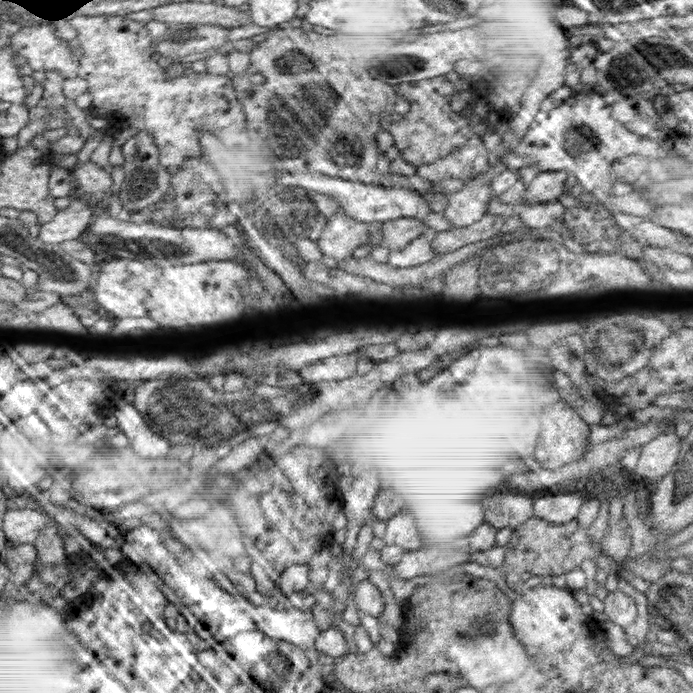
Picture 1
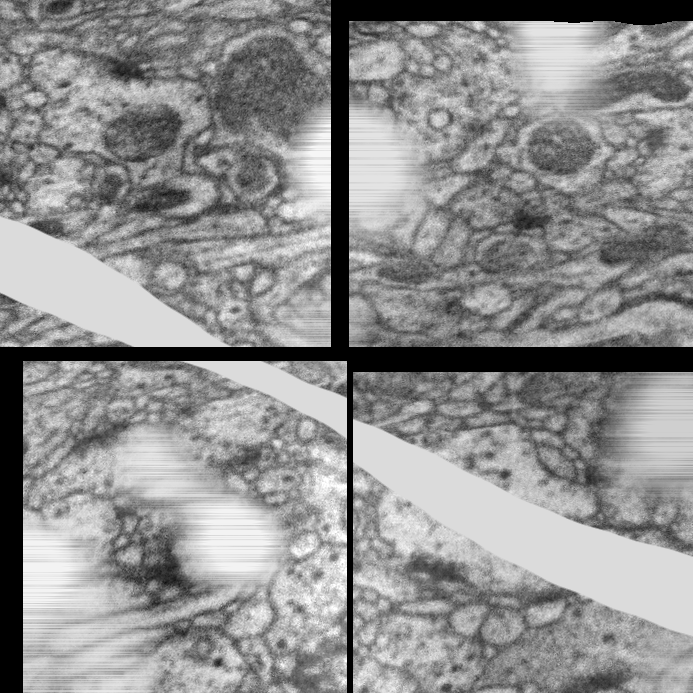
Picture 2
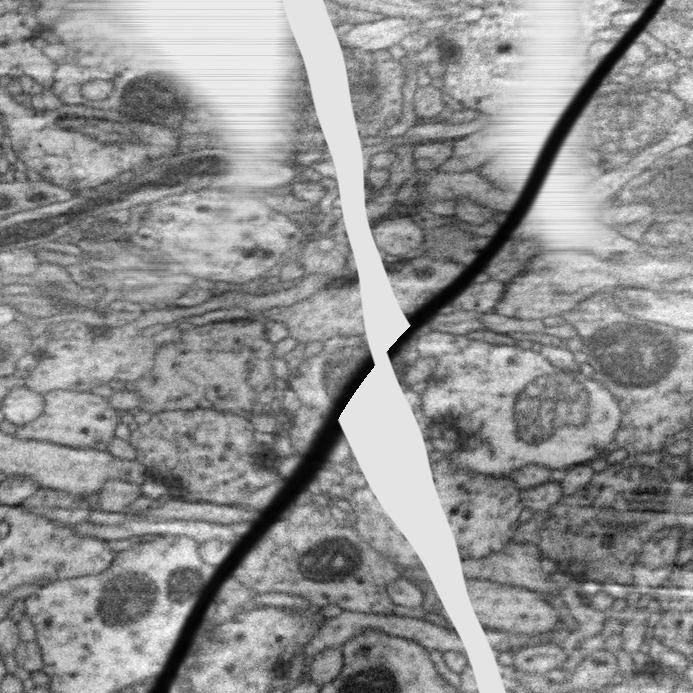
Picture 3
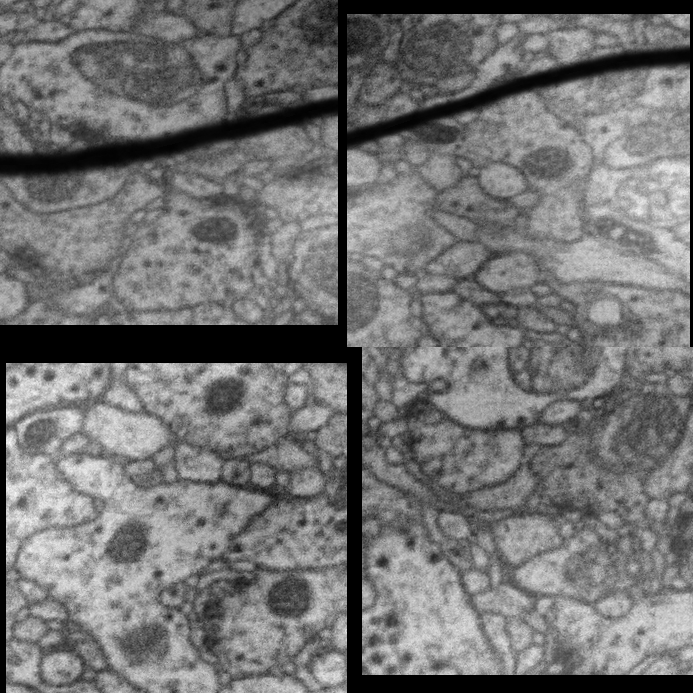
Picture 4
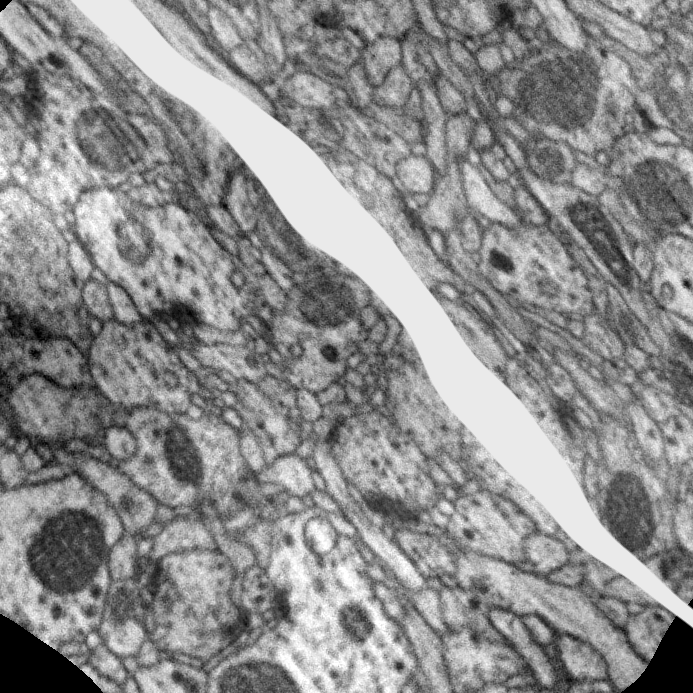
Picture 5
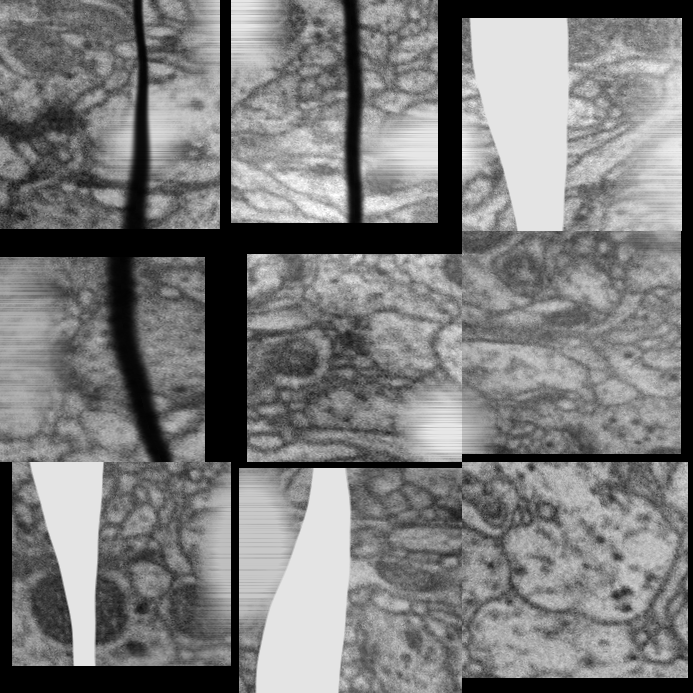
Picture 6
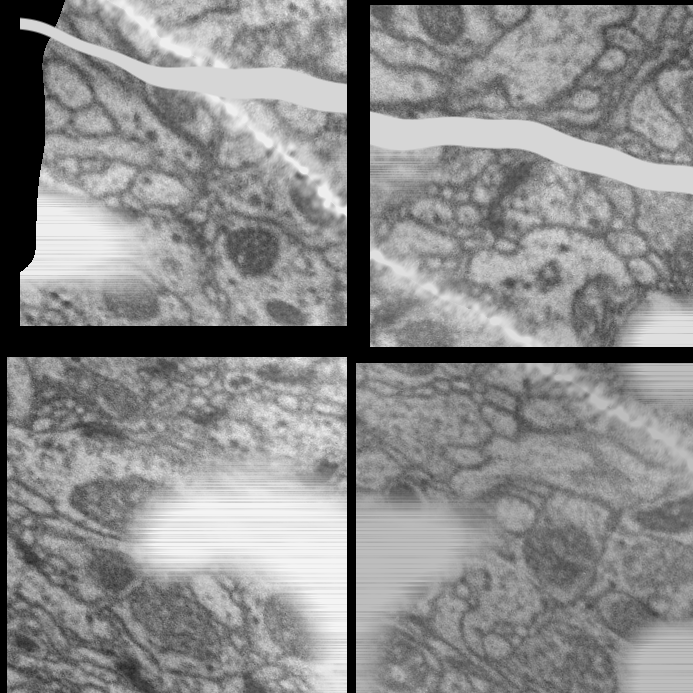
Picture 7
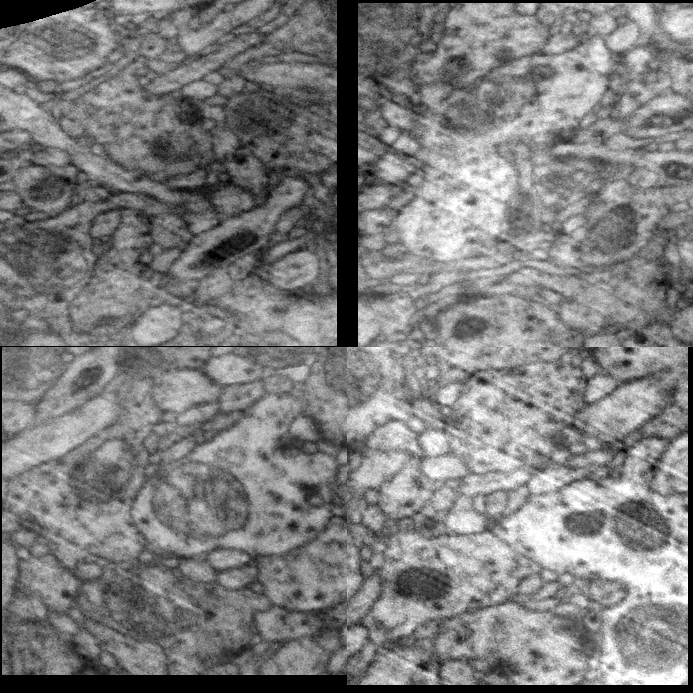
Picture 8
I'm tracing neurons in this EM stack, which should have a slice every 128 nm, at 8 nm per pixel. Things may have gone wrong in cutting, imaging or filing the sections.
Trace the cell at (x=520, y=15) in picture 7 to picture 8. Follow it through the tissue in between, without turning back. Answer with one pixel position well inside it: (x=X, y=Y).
(x=457, y=675)

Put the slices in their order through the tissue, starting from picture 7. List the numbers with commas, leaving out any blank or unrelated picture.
7, 4, 8, 3, 5, 2, 6, 1

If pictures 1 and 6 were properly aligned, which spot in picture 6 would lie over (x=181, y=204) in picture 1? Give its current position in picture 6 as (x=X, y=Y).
(x=484, y=292)

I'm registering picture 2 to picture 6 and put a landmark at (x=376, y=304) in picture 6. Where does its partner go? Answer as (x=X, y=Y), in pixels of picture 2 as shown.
(x=90, y=485)

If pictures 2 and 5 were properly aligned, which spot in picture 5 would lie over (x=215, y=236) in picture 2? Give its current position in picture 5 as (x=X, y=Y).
(x=534, y=233)

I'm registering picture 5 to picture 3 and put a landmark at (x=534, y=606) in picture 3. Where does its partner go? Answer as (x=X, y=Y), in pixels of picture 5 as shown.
(x=31, y=380)

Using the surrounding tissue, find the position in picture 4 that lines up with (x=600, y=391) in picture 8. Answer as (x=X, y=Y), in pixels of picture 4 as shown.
(x=121, y=400)

